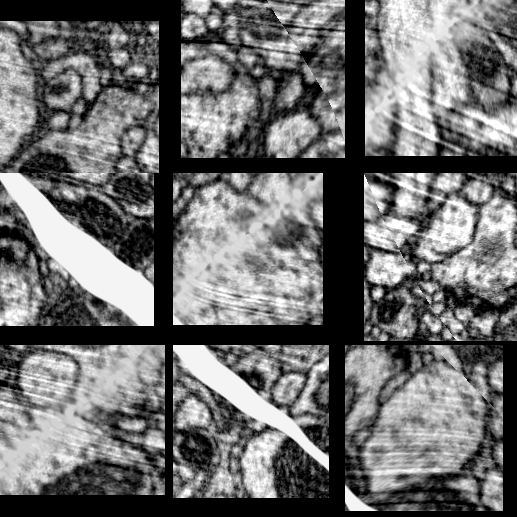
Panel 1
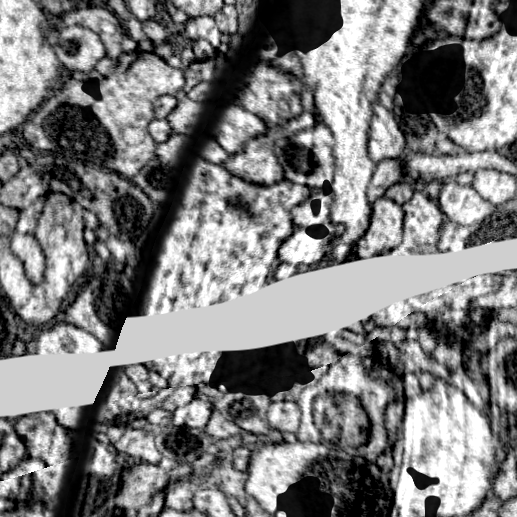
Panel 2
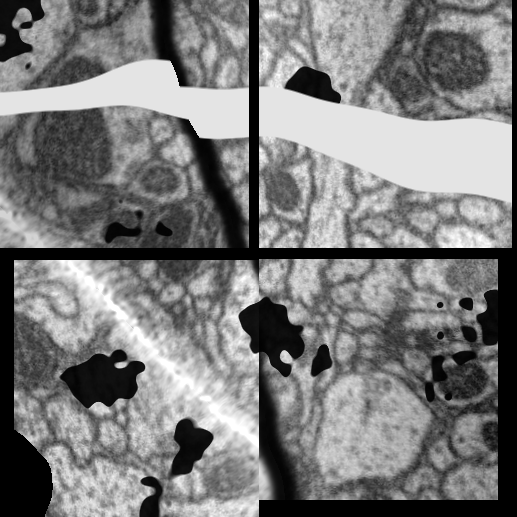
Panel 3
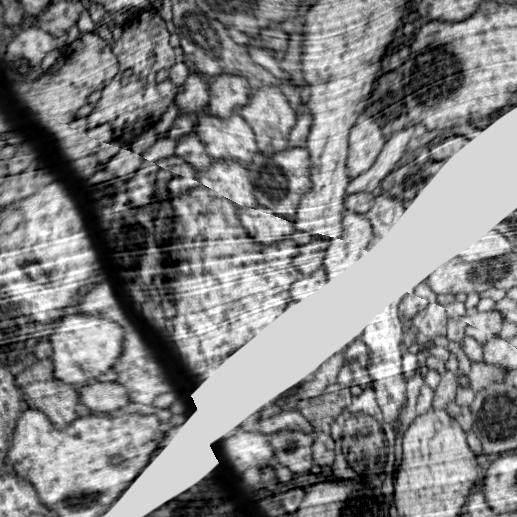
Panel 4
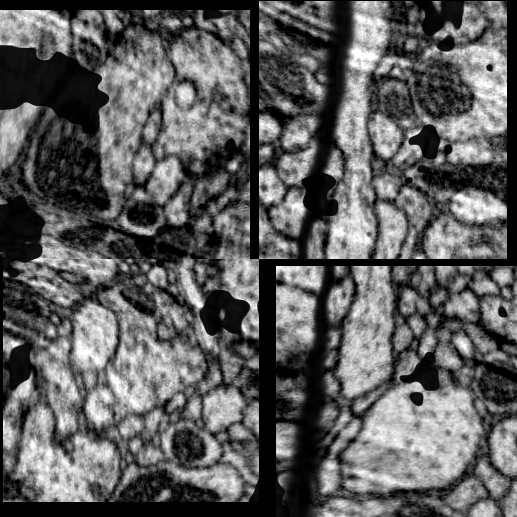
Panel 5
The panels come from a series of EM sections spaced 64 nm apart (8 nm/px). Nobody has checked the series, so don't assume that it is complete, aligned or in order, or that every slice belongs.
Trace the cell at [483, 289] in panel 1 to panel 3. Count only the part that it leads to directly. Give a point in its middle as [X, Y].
[374, 295]

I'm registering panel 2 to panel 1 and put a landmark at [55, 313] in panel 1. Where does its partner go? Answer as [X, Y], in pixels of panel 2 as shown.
[89, 277]

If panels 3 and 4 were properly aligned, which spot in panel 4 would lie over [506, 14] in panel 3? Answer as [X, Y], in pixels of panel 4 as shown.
[485, 18]

